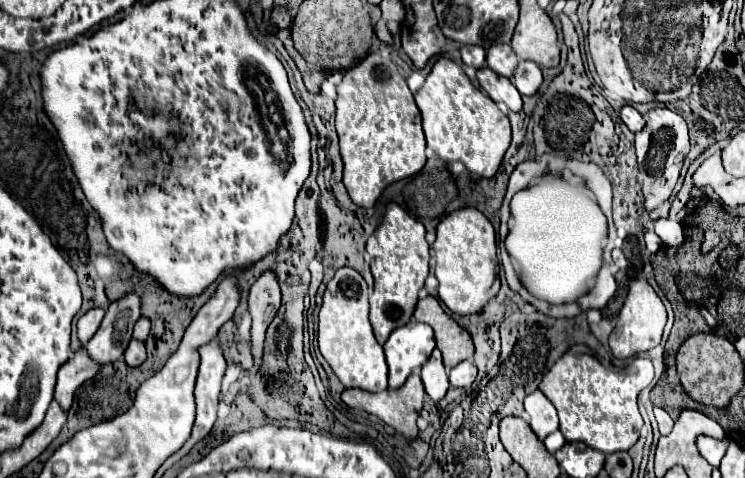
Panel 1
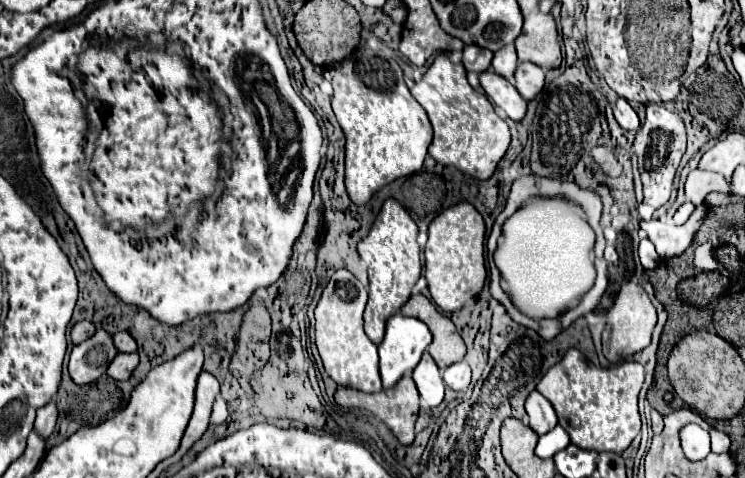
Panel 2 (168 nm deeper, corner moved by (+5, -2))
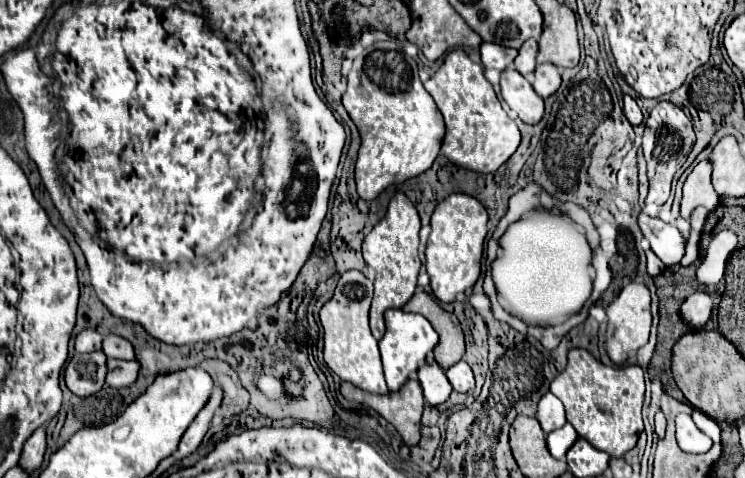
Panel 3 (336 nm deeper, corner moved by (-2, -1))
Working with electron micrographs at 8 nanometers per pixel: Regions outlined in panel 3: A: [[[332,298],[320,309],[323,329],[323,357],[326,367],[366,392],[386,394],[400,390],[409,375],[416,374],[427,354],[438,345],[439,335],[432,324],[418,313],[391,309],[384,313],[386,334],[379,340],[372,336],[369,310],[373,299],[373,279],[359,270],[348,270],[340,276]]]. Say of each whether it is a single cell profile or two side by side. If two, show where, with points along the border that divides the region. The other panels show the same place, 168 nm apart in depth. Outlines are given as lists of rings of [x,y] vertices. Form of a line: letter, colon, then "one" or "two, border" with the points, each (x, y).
A: two, border (379, 341), (377, 345), (384, 381), (389, 390)

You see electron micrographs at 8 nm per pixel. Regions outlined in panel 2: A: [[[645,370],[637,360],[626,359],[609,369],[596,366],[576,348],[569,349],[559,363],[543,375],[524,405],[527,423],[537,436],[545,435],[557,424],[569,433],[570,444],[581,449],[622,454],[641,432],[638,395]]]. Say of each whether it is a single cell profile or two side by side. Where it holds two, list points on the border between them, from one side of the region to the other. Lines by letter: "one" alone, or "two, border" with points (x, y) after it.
A: two, border (535, 390), (554, 408), (558, 423)

